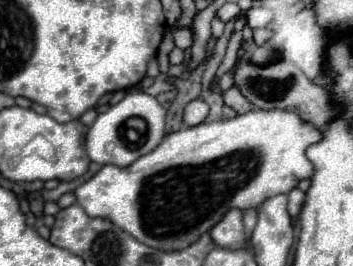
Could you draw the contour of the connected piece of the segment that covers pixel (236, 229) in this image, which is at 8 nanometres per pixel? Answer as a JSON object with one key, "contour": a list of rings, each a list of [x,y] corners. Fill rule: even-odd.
{"contour":[[[232,208],[224,214],[224,220],[210,230],[210,236],[216,246],[220,248],[242,248],[246,246],[244,226],[242,226],[242,212]]]}

